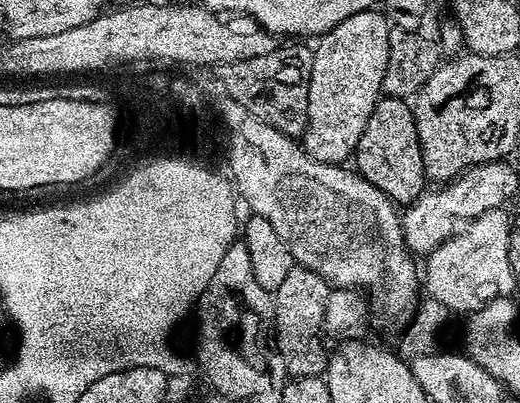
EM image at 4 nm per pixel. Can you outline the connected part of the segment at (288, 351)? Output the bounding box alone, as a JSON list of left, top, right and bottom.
[272,265,331,378]

